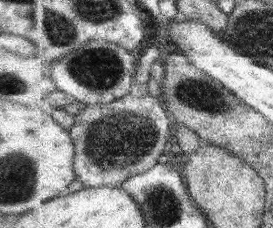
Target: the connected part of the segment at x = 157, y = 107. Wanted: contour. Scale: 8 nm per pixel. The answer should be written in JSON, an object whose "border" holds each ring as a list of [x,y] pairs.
{"border":[[[133,84],[131,92],[120,100],[104,105],[87,105],[82,112],[75,113],[75,130],[71,131],[75,146],[75,172],[83,188],[100,188],[103,186],[120,188],[124,181],[132,179],[135,175],[143,174],[152,169],[162,159],[162,154],[169,154],[168,137],[172,133],[174,117],[160,99],[148,92],[146,84]]]}

